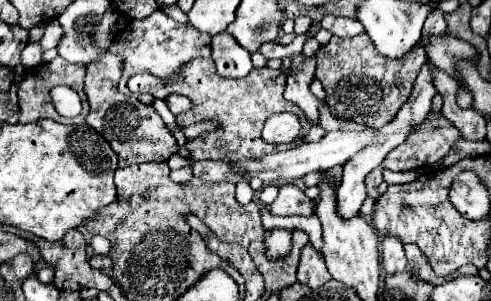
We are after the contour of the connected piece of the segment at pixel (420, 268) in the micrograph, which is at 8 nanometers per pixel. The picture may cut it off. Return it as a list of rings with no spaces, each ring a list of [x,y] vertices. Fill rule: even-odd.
[[[411,243],[405,245],[405,255],[407,255],[409,271],[411,271],[413,275],[417,275],[419,279],[431,283],[431,285],[443,285],[443,283],[447,283],[447,281],[451,281],[451,279],[455,279],[455,277],[459,277],[459,275],[463,275],[463,273],[469,273],[469,265],[467,265],[467,267],[461,267],[459,271],[455,271],[455,273],[449,275],[449,277],[439,277],[439,275],[435,275],[435,271],[433,271],[433,267],[429,265],[427,257],[421,253],[421,249],[419,249],[417,245],[411,245]]]

